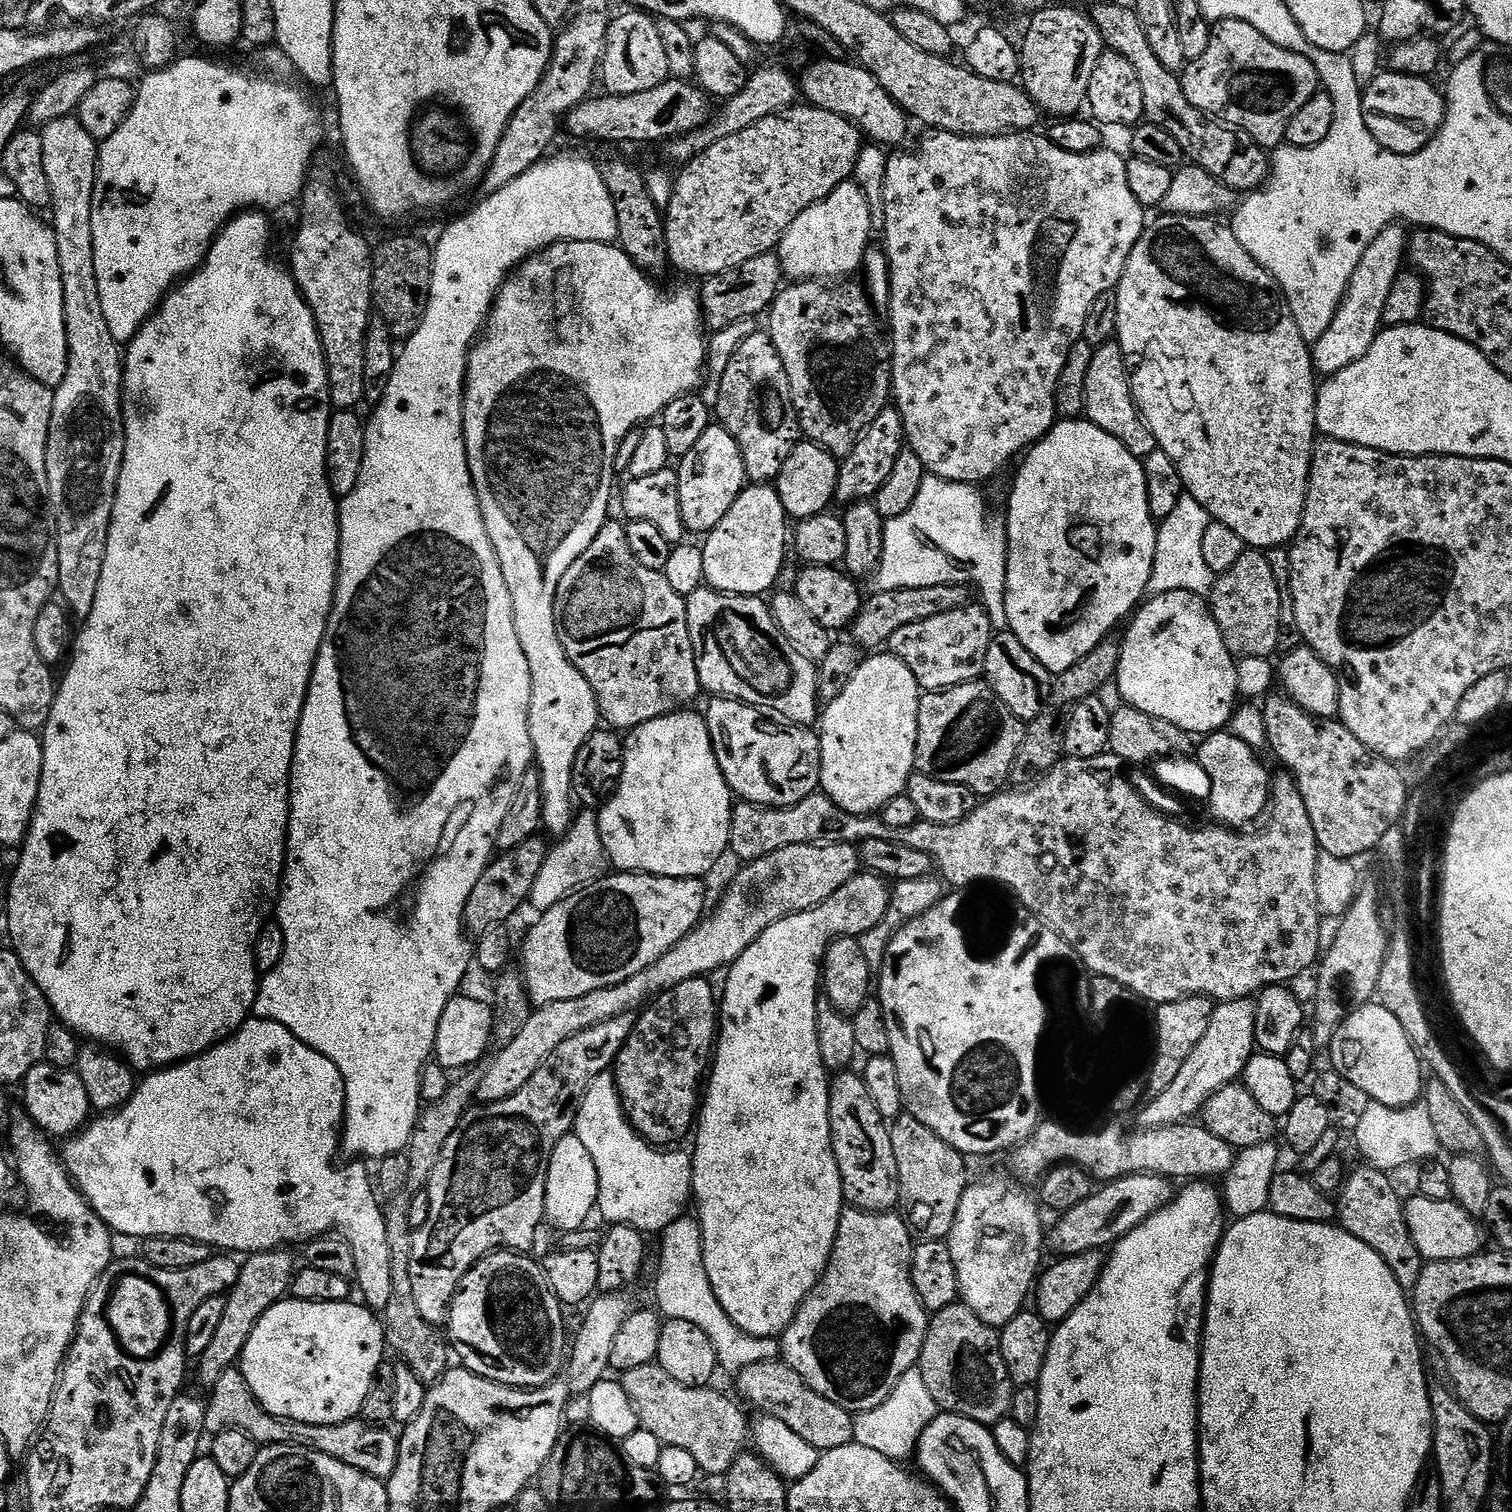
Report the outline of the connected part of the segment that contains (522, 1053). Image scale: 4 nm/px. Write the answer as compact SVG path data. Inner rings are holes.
M803 844L786 846L766 858L745 863L741 868L744 869L733 878L716 913L701 919L689 936L682 938L649 968L634 974L634 978L626 978L626 982L582 994L582 998L539 1005L530 1022L522 1026L518 1038L514 1038L510 1046L499 1049L492 1065L483 1071L476 1100L491 1102L513 1096L534 1078L536 1071L566 1038L574 1038L574 1034L582 1034L582 1030L590 1030L602 1022L635 1013L661 992L668 992L682 982L707 977L707 972L716 972L719 968L727 969L760 935L770 930L774 922L826 902L830 894L842 890L850 878L858 875L862 865L859 851L853 845Z

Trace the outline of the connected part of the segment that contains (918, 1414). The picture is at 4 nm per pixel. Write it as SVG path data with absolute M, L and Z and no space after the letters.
M919 1367L911 1368L894 1386L890 1398L882 1402L882 1406L874 1406L874 1410L866 1410L855 1417L855 1443L866 1446L866 1450L878 1450L886 1458L897 1462L907 1461L907 1456L917 1451L924 1431L930 1426L938 1414L936 1399L926 1390L926 1382L922 1379Z

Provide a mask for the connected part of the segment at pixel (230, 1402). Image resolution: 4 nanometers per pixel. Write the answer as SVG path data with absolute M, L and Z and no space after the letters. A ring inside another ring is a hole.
M233 1366L225 1368L223 1372L215 1377L216 1385L212 1388L212 1397L206 1400L206 1422L204 1423L204 1431L208 1434L225 1432L226 1430L242 1430L246 1434L250 1434L250 1438L254 1438L257 1444L267 1446L269 1444L293 1444L294 1446L302 1446L309 1448L315 1452L326 1454L330 1458L338 1458L342 1462L346 1462L346 1466L354 1466L354 1470L362 1470L366 1474L370 1474L375 1480L387 1481L389 1476L396 1473L396 1467L400 1465L400 1442L394 1435L388 1433L389 1429L384 1426L369 1424L363 1418L355 1420L347 1420L341 1424L303 1424L302 1422L294 1422L293 1420L283 1420L274 1414L270 1414L258 1402L258 1398L250 1390L250 1386L246 1382L246 1378L240 1372L239 1367Z

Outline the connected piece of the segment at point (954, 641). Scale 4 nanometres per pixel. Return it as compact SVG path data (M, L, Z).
M969 602L958 610L938 614L938 618L902 626L902 630L892 636L890 652L910 669L924 692L941 692L943 688L968 684L984 676L986 654L993 635L992 617L988 611L979 603Z

